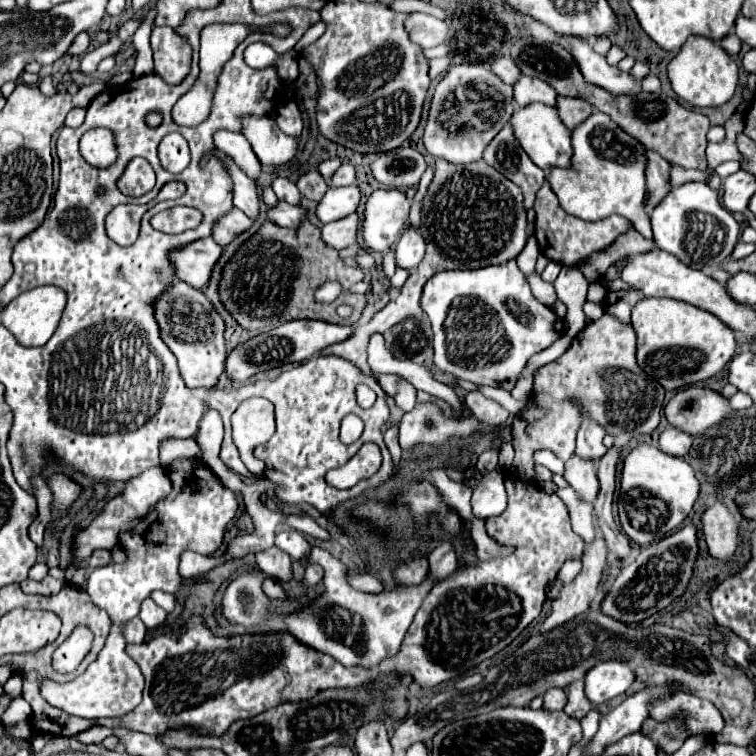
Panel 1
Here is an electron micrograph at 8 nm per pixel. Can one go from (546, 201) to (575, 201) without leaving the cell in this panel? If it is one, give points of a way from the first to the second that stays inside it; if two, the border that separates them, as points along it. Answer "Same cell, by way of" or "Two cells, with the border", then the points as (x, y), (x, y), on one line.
Two cells, with the border (546, 182), (557, 196), (558, 204), (567, 213), (575, 217), (585, 221), (596, 221), (614, 214), (622, 215)

